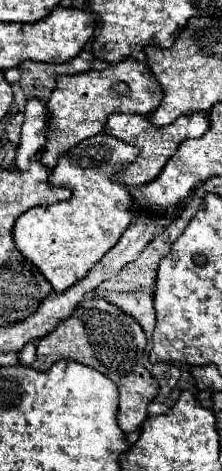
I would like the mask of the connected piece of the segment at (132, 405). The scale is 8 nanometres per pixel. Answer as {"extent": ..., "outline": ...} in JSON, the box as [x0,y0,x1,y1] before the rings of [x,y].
{"extent":[37,298,159,434],"outline":[[[85,298],[83,306],[75,310],[73,316],[63,320],[53,332],[37,340],[37,360],[41,370],[47,372],[57,360],[67,358],[79,364],[91,366],[97,372],[111,378],[119,390],[119,412],[117,420],[125,434],[137,430],[147,418],[147,406],[159,394],[159,384],[143,366],[143,352],[147,346],[147,338],[141,326],[119,308],[105,300]]]}

